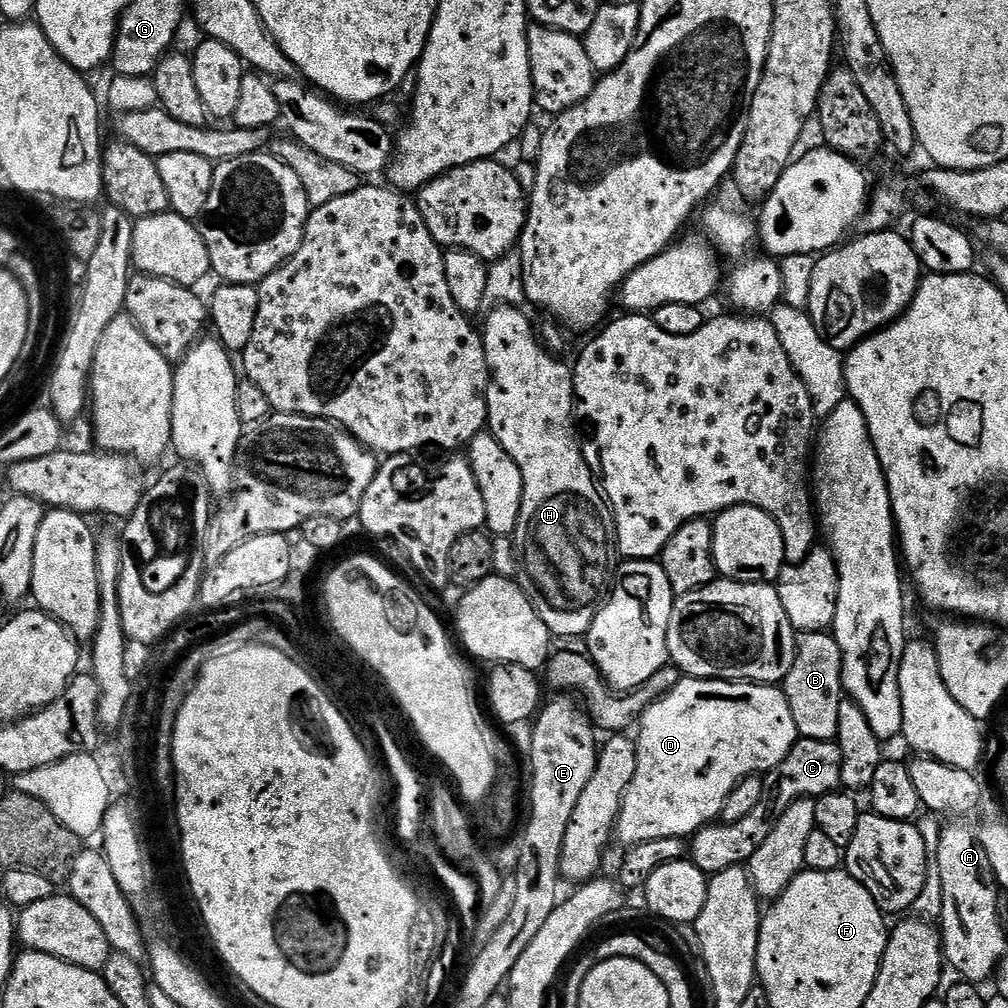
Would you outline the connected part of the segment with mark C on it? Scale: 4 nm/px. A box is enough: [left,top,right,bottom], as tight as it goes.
[690,739,841,874]

